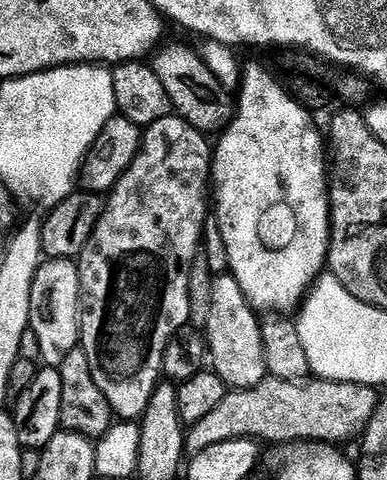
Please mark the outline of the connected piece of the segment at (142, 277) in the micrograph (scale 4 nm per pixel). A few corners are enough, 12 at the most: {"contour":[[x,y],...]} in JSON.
{"contour":[[151,123],[81,256],[80,348],[136,422],[190,324],[211,145]]}

